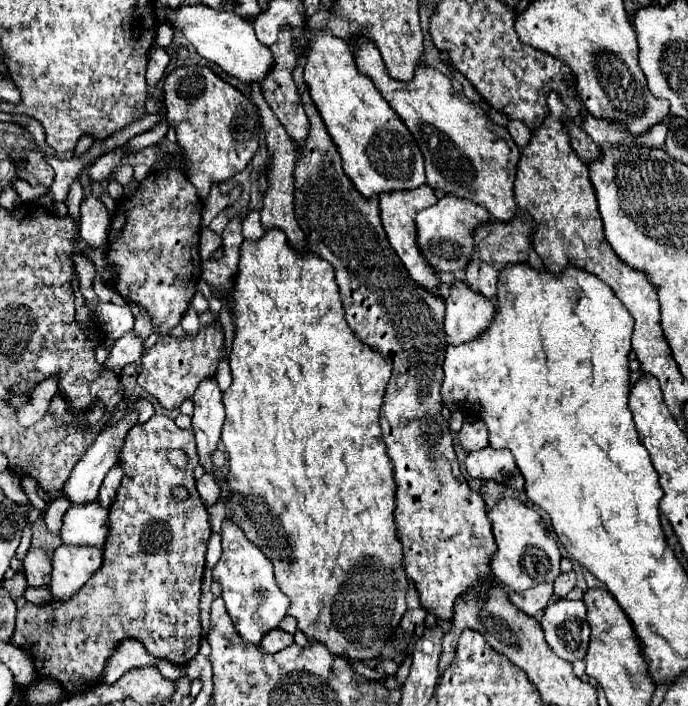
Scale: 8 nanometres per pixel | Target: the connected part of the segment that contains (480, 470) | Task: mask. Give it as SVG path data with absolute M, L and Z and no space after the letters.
M491 446L469 452L465 458L465 468L471 478L495 480L513 490L523 490L523 476L513 460L513 454L507 450L495 450Z

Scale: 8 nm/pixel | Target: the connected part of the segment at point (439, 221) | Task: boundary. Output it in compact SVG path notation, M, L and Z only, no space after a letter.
M443 196L435 206L425 208L417 214L417 244L423 256L437 272L457 272L465 270L473 256L473 232L475 228L487 224L491 214L487 208L457 196Z

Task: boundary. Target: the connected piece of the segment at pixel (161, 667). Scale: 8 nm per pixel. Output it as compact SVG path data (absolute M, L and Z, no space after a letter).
M159 660L159 662L155 662L153 664L165 678L171 678L171 680L179 680L179 678L183 678L185 676L185 668L179 668L179 666L175 666L175 664L169 664L169 662L165 662L165 660Z

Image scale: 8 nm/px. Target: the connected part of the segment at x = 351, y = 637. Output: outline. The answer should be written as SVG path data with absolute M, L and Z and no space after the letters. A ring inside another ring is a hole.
M277 228L271 232L265 232L265 236L257 242L245 240L241 246L241 260L239 260L239 272L235 276L235 288L233 288L233 318L235 318L235 340L233 340L233 352L229 358L231 372L233 372L233 384L223 392L223 404L227 410L225 424L221 430L221 440L229 452L229 476L227 482L231 486L231 508L207 508L211 530L219 532L223 520L231 514L233 520L243 528L247 538L255 542L273 562L275 568L275 580L283 594L291 600L289 604L289 616L297 620L297 628L315 642L321 642L329 648L335 656L347 656L353 662L365 662L371 658L379 658L381 648L401 622L407 606L405 606L405 592L409 578L401 564L401 544L395 532L395 480L391 472L391 460L387 456L385 442L381 438L381 426L377 424L377 414L383 404L385 386L391 378L389 360L385 360L375 348L363 344L359 338L355 338L353 330L345 322L345 310L341 304L339 288L335 282L333 266L319 256L305 252L293 252L289 248L289 242L285 240L285 234ZM249 498L261 500L265 508L245 508L245 502Z

